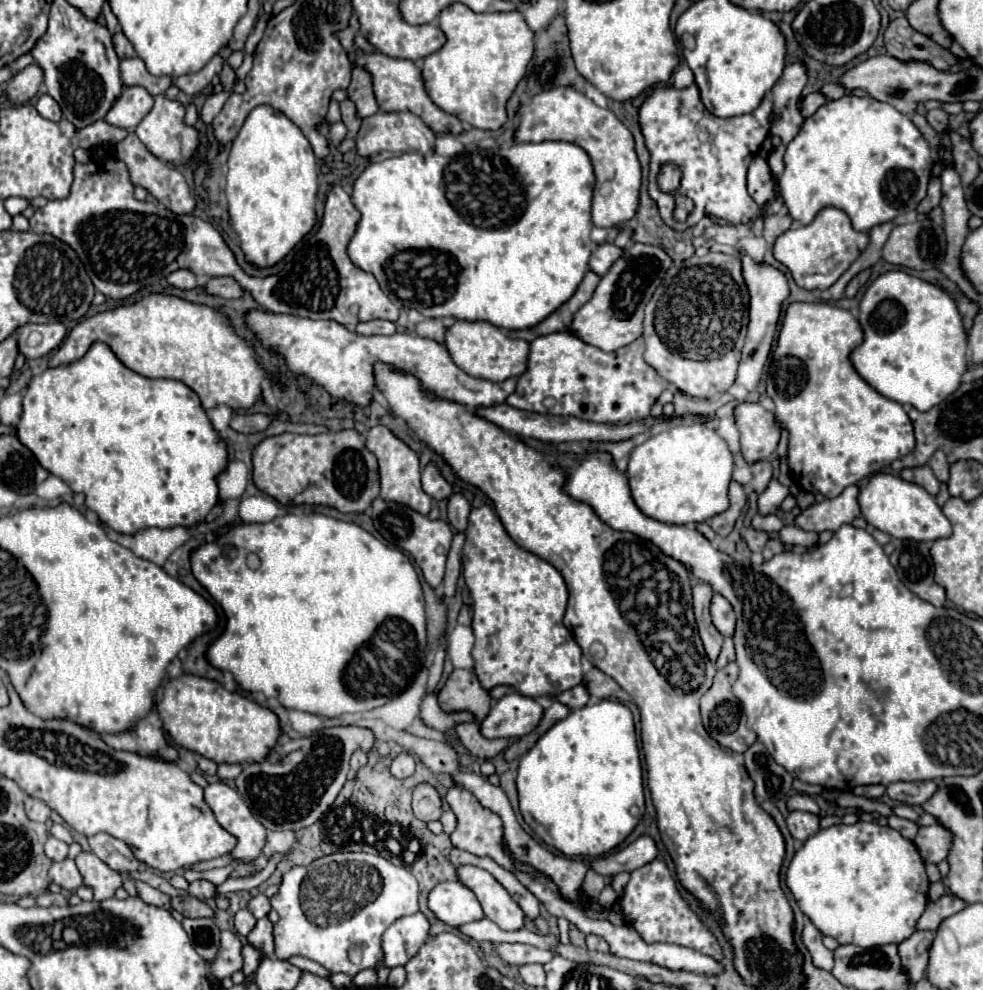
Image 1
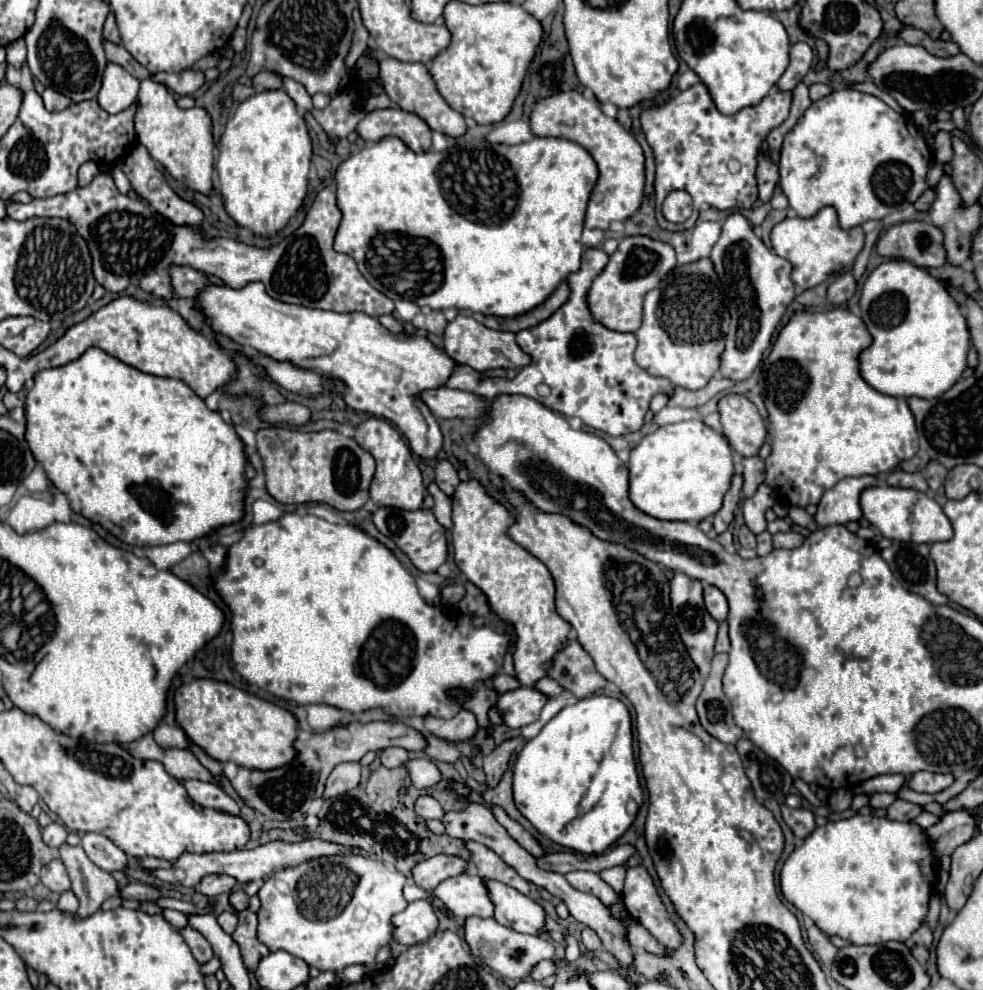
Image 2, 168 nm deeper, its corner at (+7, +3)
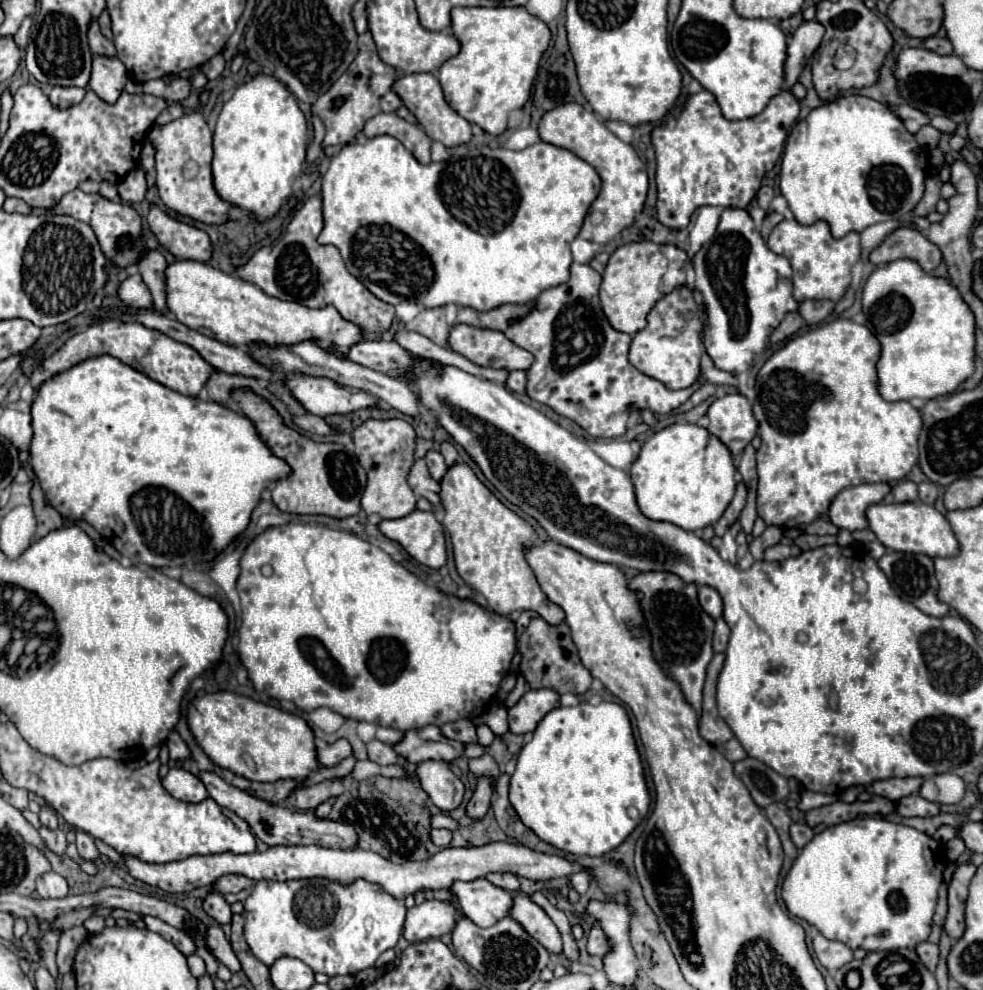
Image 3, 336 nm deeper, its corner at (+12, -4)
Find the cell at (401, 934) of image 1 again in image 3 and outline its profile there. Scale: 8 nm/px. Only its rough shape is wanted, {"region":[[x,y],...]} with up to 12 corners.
{"region":[[424,901],[408,909],[410,943],[438,939],[456,925],[452,901]]}

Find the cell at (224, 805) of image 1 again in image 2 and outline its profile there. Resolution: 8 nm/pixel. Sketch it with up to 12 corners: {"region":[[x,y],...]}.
{"region":[[185,780],[191,800],[239,816],[239,804],[217,784]]}

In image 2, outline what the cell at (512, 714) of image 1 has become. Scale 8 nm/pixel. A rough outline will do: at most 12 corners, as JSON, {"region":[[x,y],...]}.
{"region":[[519,686],[495,708],[503,724],[523,728],[539,718],[547,698]]}

